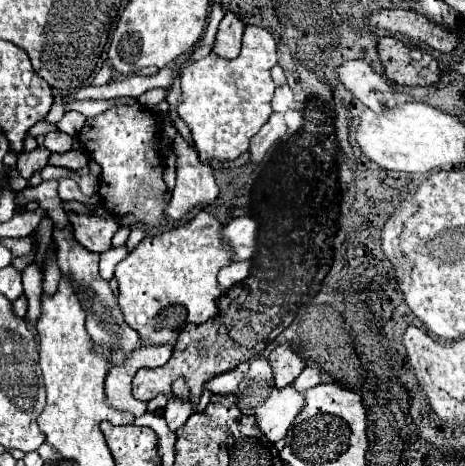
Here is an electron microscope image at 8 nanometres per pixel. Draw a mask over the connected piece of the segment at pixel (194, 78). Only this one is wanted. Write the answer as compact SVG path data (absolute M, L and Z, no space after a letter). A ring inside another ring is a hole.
M247 27L243 33L243 45L237 59L227 61L215 53L183 67L181 93L183 99L177 107L181 119L191 129L199 159L231 161L249 149L249 139L271 117L271 97L275 83L271 79L271 67L277 63L275 39L263 27Z

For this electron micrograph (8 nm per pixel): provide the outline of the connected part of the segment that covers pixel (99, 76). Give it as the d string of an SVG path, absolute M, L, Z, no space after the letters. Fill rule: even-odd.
M105 62L100 71L98 71L94 76L92 85L100 86L108 83L109 82L108 80L111 79L112 70L113 68L111 67L111 65L108 62Z

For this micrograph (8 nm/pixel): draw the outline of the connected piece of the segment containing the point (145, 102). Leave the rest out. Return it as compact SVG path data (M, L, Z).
M154 88L148 90L143 95L141 95L138 98L138 102L140 105L143 105L143 107L147 107L147 109L153 110L165 99L166 99L165 88Z

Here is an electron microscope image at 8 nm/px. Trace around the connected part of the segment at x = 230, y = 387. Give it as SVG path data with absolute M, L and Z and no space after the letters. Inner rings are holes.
M233 369L233 371L227 371L227 373L215 375L213 379L209 379L205 383L205 389L211 395L233 395L233 393L237 393L237 385L239 385L241 377L243 375L241 375L239 369Z

